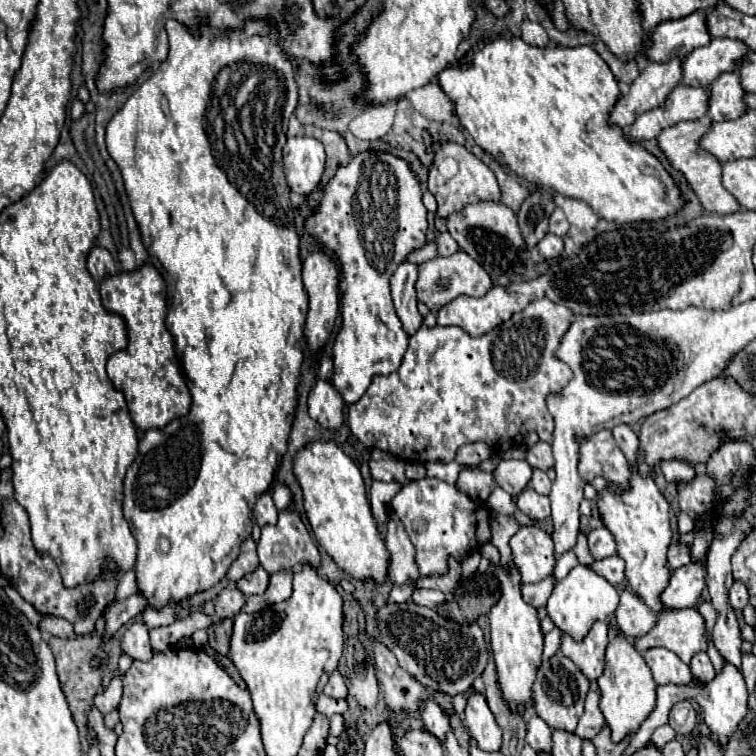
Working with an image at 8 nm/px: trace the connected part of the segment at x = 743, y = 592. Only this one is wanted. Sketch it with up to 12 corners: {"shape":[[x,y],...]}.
{"shape":[[741,581],[729,589],[733,609],[747,607],[749,595]]}

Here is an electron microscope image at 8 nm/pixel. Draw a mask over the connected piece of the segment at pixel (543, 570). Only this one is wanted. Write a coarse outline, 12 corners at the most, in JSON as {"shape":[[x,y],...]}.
{"shape":[[541,527],[509,541],[523,583],[553,573],[553,541]]}

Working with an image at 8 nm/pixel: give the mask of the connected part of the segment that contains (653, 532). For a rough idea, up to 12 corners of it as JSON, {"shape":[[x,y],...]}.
{"shape":[[631,465],[597,497],[631,589],[655,613],[671,543],[669,503]]}

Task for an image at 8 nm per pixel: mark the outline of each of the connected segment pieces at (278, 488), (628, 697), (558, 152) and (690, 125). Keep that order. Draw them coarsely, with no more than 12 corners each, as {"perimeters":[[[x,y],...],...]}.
{"perimeters":[[[285,485],[273,487],[273,501],[279,511],[291,505],[291,491]],[[613,619],[597,679],[613,743],[657,705],[657,683]],[[505,35],[435,83],[461,127],[603,219],[683,205],[607,125],[617,79],[591,47]],[[681,121],[657,135],[673,169],[709,213],[739,203],[721,185],[721,165],[697,149],[701,121]]]}

